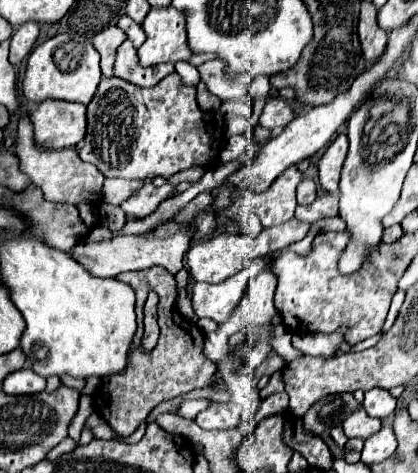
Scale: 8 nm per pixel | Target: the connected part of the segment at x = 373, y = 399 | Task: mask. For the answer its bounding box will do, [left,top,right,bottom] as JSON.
[363,388,395,418]

